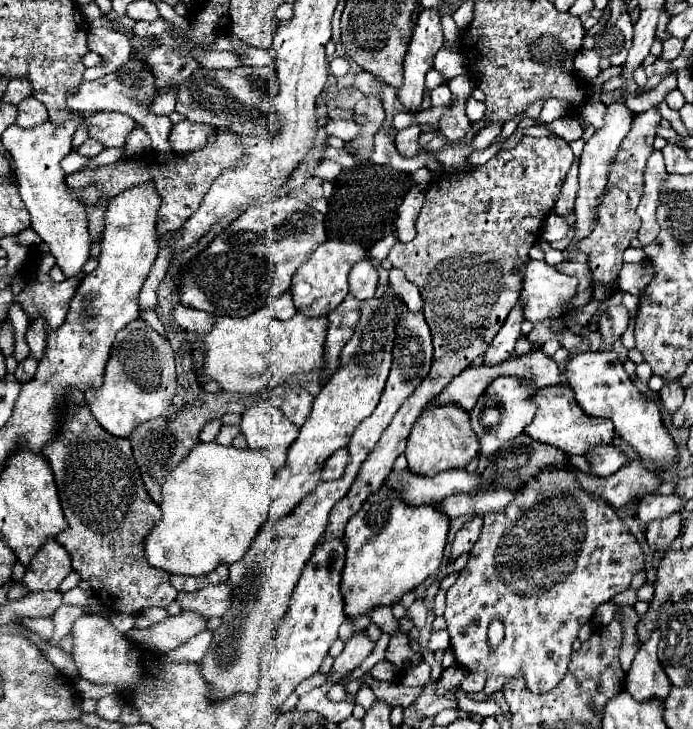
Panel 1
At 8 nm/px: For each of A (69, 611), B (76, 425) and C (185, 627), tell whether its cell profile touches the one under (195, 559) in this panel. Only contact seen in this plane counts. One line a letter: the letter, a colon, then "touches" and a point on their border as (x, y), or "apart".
A: apart
B: touches (144, 542)
C: apart

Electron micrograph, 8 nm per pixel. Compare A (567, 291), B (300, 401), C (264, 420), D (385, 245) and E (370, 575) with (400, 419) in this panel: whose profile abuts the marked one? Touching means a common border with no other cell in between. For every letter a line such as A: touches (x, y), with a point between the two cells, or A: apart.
A: touches (521, 278)
B: apart
C: apart
D: touches (390, 249)
E: touches (361, 507)

